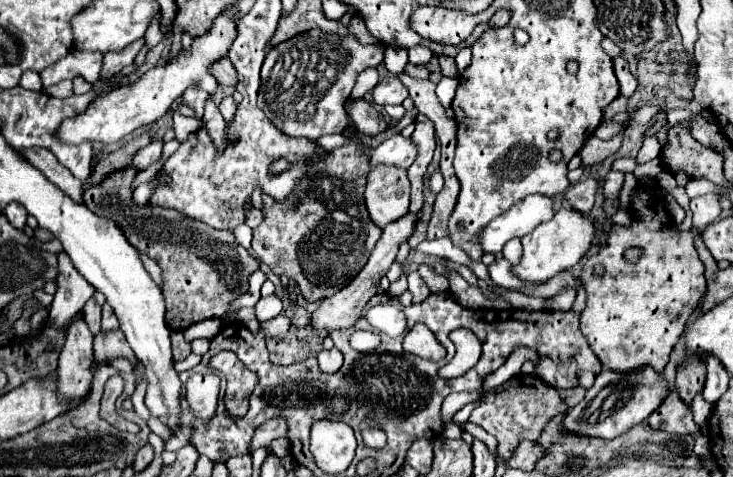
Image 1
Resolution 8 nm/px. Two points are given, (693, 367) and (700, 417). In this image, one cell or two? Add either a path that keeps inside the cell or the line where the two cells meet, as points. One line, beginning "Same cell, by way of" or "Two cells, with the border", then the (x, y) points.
Two cells, with the border (691, 407), (692, 402), (695, 401), (695, 397), (699, 396), (702, 393)

